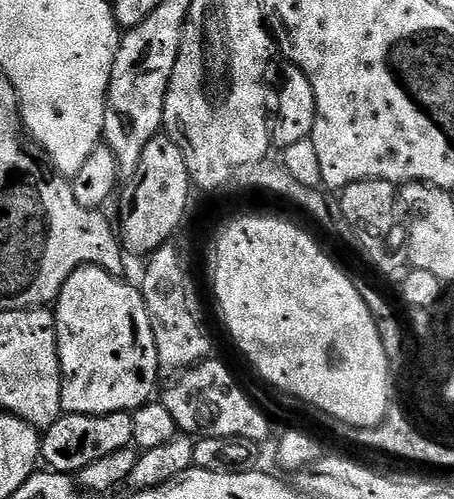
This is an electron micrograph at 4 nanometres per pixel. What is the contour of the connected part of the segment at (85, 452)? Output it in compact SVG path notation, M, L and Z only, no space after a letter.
M64 413L54 423L54 427L43 430L40 439L40 455L45 465L53 473L67 473L69 475L79 475L90 463L98 463L98 459L103 459L105 455L114 455L114 451L122 451L132 445L134 435L134 423L132 413L107 413L106 415L78 415L77 413Z

